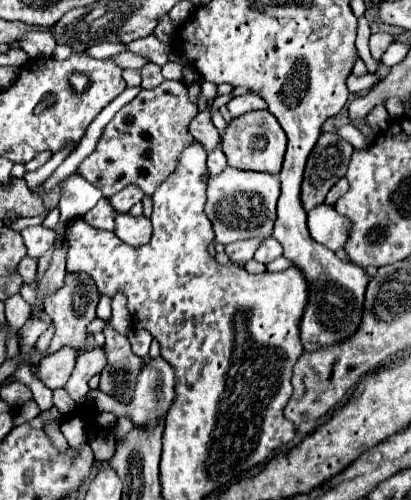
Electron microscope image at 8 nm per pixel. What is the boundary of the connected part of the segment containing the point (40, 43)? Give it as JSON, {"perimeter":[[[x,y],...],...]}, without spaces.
{"perimeter":[[[29,29],[23,33],[21,39],[17,39],[19,47],[29,57],[51,57],[55,49],[55,41],[51,41],[51,33],[47,29]]]}

